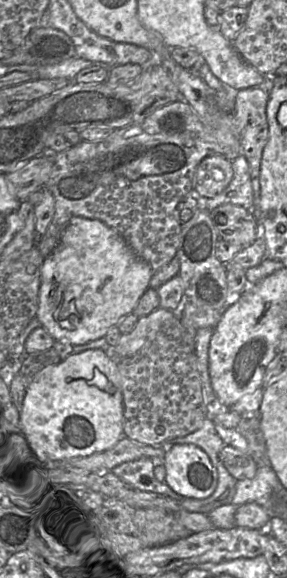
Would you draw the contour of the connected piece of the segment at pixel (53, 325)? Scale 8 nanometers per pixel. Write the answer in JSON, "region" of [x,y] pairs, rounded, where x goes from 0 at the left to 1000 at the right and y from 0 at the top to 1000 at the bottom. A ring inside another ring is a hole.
{"region":[[[254,375],[223,394],[202,424],[143,460],[125,550],[139,566],[202,592],[279,597],[366,583],[387,564],[411,566],[463,540],[519,497],[530,476],[523,458],[467,438],[401,396],[338,379]]]}

